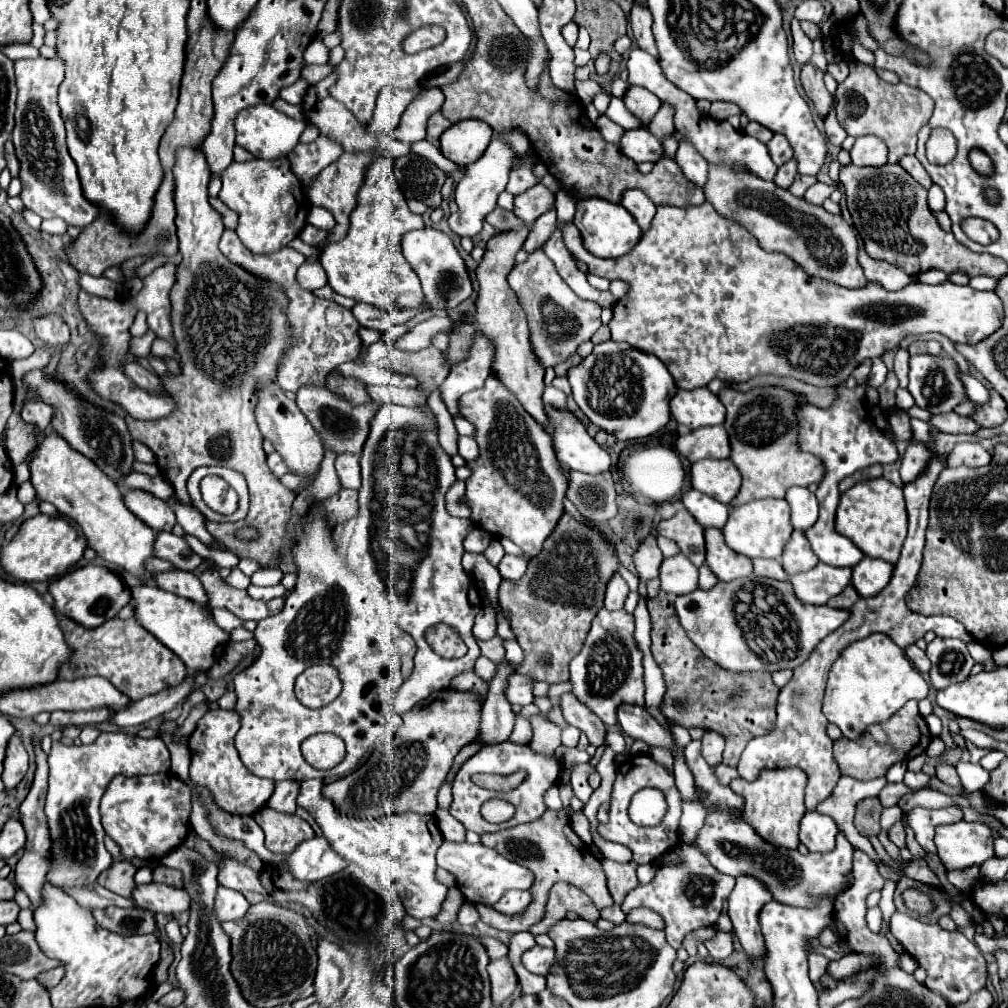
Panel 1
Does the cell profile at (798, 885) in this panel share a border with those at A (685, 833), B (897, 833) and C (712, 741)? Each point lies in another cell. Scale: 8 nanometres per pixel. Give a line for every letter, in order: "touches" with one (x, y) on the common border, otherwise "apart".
A: touches (702, 823)
B: apart
C: touches (704, 758)

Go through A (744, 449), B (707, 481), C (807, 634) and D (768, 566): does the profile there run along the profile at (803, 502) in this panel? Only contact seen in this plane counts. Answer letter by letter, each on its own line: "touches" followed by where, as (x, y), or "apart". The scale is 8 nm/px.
A: touches (797, 485)
B: apart
C: apart
D: apart

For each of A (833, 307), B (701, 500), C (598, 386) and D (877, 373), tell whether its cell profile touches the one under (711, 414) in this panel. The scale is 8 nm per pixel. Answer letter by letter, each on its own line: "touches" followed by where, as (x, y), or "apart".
A: touches (692, 389)
B: apart
C: touches (669, 403)
D: apart

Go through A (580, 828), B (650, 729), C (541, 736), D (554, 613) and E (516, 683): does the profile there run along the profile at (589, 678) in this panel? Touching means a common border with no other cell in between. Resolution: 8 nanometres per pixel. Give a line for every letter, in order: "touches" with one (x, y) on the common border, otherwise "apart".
A: apart
B: touches (621, 704)
C: apart
D: touches (584, 643)
E: apart

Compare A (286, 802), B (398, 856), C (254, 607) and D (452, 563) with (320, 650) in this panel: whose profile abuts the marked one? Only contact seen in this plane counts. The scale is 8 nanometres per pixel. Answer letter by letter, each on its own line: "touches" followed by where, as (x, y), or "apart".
A: touches (289, 779)
B: touches (315, 777)
C: touches (273, 614)
D: touches (350, 567)

